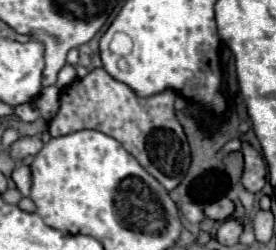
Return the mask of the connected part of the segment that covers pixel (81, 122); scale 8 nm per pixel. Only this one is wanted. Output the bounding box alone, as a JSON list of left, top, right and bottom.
[50,69,190,191]

